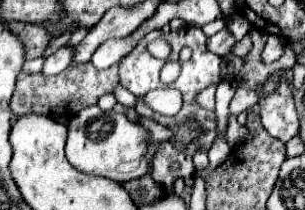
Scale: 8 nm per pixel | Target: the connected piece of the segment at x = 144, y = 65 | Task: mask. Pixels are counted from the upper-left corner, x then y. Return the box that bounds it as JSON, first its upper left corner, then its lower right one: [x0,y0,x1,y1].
[120,29,164,99]

